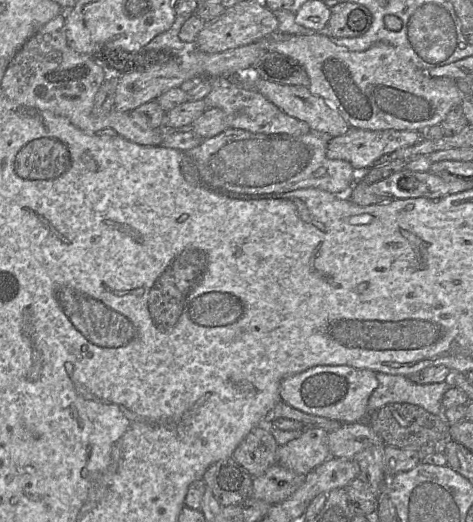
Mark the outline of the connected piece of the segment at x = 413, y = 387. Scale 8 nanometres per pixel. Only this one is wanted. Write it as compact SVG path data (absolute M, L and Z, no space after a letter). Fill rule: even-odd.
M376 372L379 385L372 392L367 408L368 413L391 403L418 405L434 415L442 415L442 398L452 387L450 381L417 384L408 376Z

